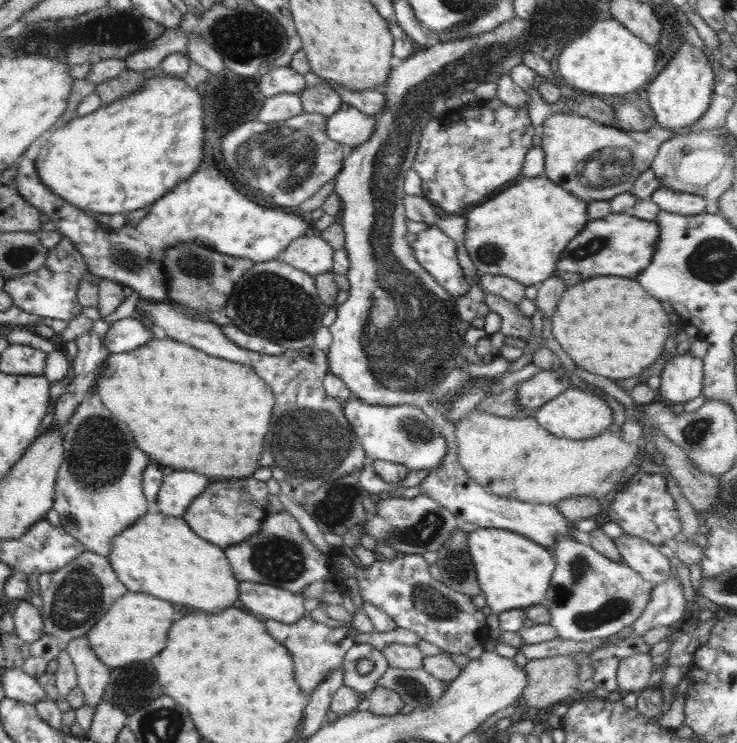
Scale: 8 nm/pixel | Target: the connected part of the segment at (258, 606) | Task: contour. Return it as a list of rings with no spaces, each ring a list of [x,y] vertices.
[[[256,582],[239,583],[238,605],[261,619],[292,624],[306,612],[302,594]]]

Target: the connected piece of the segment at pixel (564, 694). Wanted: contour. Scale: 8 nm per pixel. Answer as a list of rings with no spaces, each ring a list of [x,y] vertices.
[[[558,655],[532,659],[523,668],[528,680],[521,701],[527,706],[542,709],[578,696],[579,665],[573,658]]]

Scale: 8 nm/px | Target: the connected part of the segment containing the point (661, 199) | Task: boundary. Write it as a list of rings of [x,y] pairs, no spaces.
[[[660,186],[658,190],[654,190],[654,194],[649,199],[661,210],[684,217],[703,214],[707,206],[707,200],[704,197],[670,190],[668,186]]]

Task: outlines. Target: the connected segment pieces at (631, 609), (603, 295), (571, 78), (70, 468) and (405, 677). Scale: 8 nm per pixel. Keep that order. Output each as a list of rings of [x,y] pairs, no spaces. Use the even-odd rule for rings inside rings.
[[[558,536],[553,551],[554,570],[541,604],[550,612],[556,639],[582,642],[620,632],[644,612],[653,584],[624,562],[612,562],[574,536]]]
[[[596,277],[565,290],[551,316],[550,324],[554,338],[578,367],[614,381],[638,376],[656,363],[661,357],[660,352],[663,352],[662,342],[669,339],[672,323],[660,302],[652,298],[636,280]]]
[[[612,18],[594,22],[584,34],[571,39],[556,56],[563,82],[576,91],[599,96],[634,92],[656,72],[656,54],[652,46]]]
[[[95,391],[77,406],[63,430],[64,458],[58,466],[53,509],[59,514],[59,525],[68,534],[74,535],[86,550],[109,558],[110,543],[114,536],[122,533],[122,530],[152,508],[142,491],[142,473],[148,466],[148,456],[134,446],[128,426],[112,416]]]
[[[388,667],[376,682],[376,687],[387,688],[413,709],[432,705],[445,692],[442,681],[423,668],[399,669]]]

